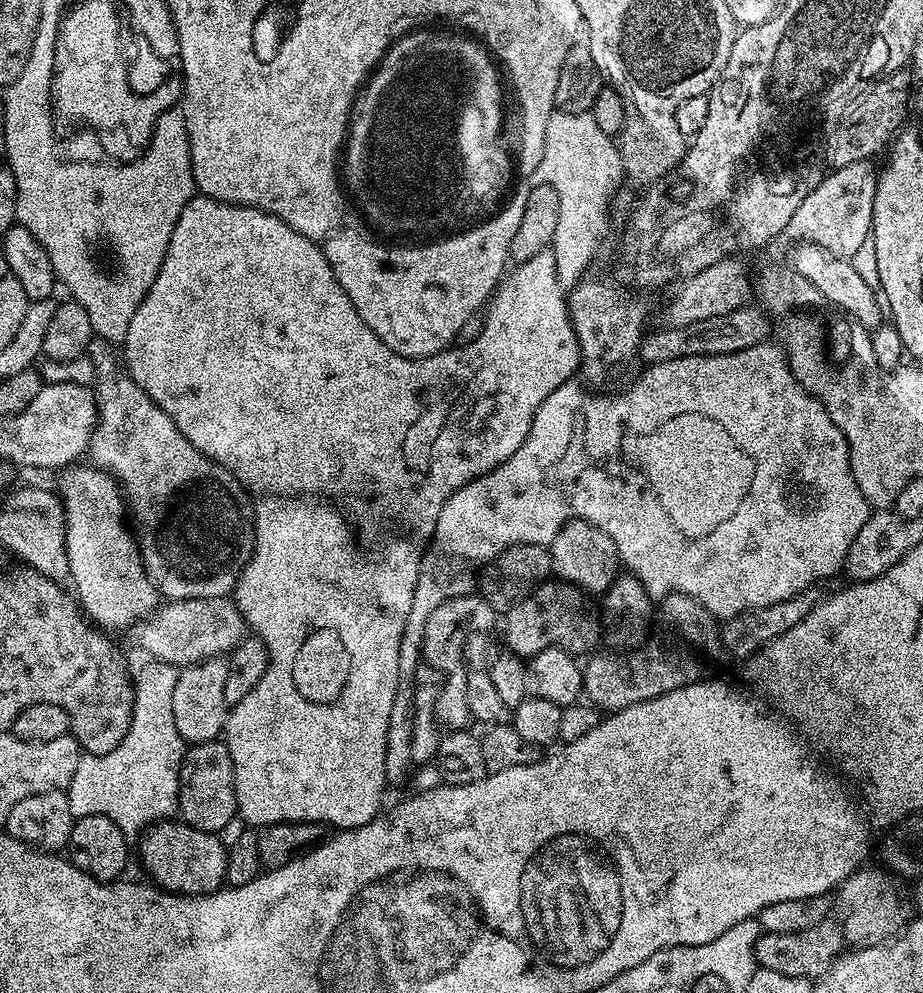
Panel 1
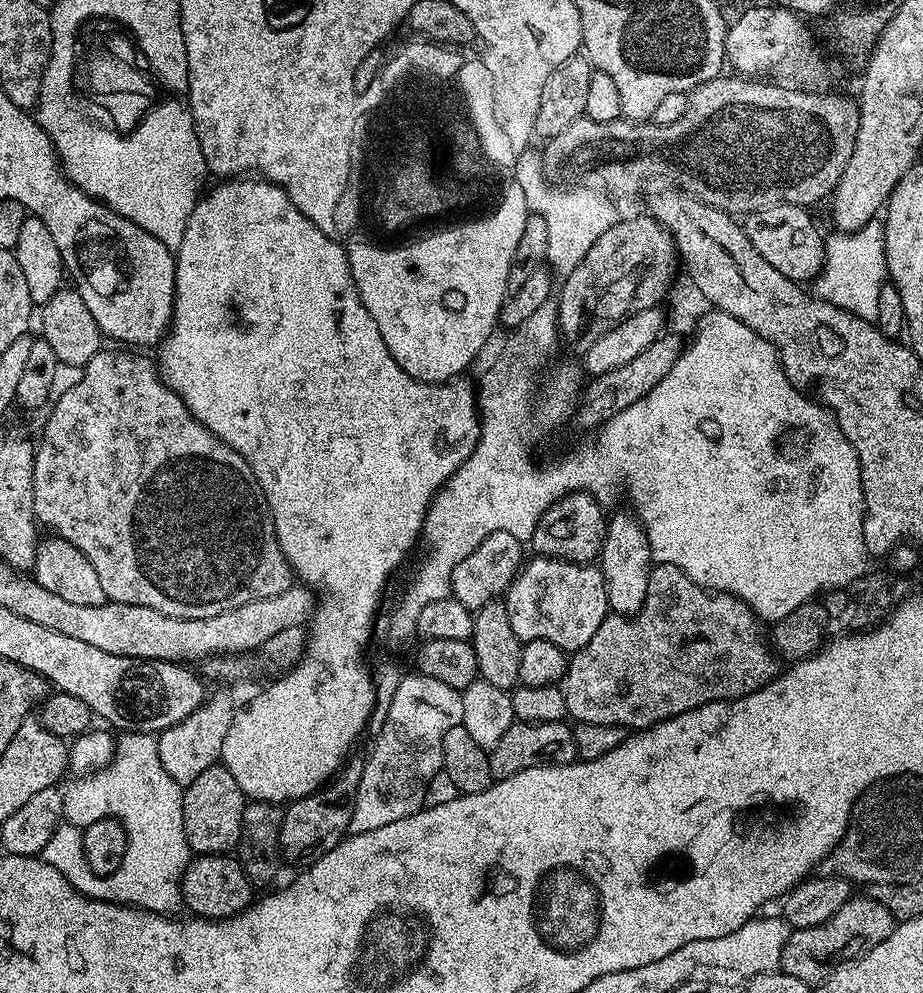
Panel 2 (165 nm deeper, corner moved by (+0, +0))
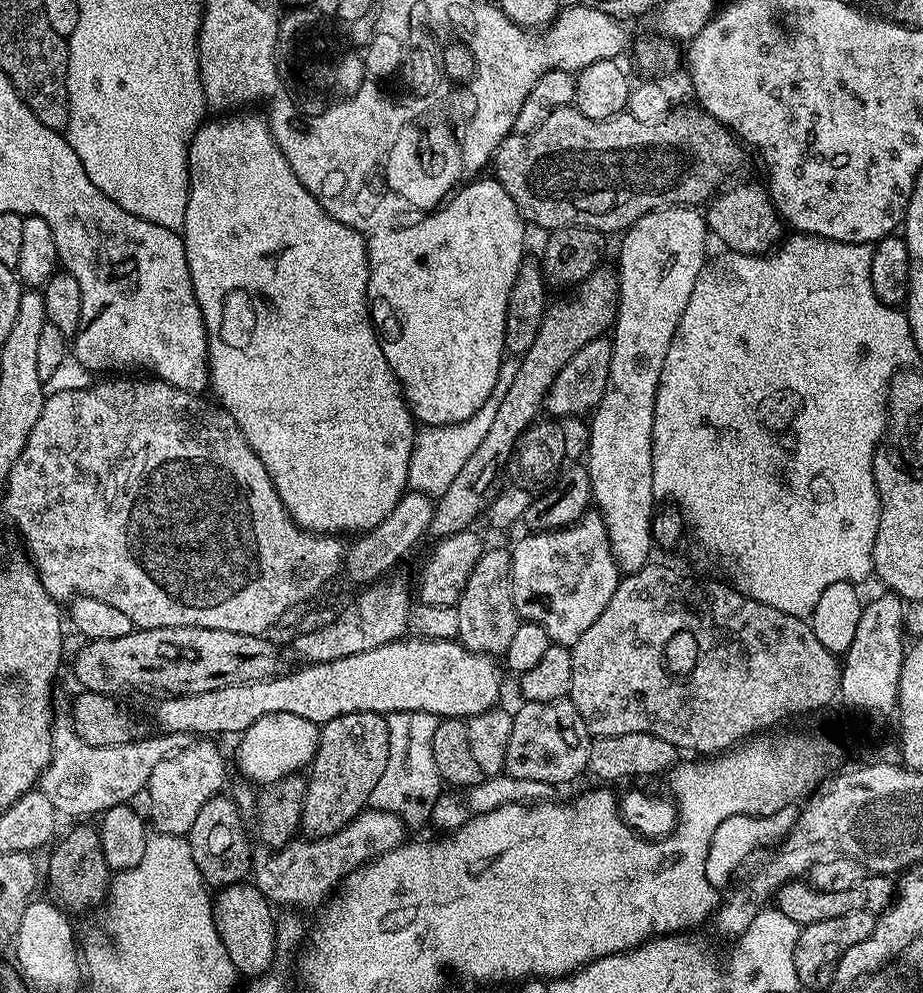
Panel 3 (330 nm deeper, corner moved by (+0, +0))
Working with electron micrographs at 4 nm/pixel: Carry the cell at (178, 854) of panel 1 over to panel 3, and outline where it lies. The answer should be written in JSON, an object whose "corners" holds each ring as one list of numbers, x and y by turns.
{"corners":[[252,882,231,884,215,893,212,902,214,926,218,930,218,938,222,938,222,946,226,946,226,954,230,954,230,962,234,962,241,977,263,977,269,971,267,968,277,959,278,925,272,921,272,911,273,905]]}

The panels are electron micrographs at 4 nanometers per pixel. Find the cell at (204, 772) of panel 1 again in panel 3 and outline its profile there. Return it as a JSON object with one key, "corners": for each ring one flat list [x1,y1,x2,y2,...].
{"corners":[[231,795,210,798,210,802,198,810,198,818,194,818,194,826,190,826,186,837,190,854,194,854,194,866,198,866,205,884,216,890,247,881,254,868,252,844,240,812,241,805]]}

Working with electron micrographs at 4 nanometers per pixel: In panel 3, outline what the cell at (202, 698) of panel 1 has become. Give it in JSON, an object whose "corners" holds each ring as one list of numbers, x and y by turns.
{"corners":[[194,742,186,746,186,750,154,766,154,774,150,774,148,779,146,797,148,796,147,815,150,817,151,827,157,833,187,837,190,826,194,826,194,818,198,818,198,810,202,810,202,806,206,806,210,798,225,791,224,756,212,744,215,743]]}

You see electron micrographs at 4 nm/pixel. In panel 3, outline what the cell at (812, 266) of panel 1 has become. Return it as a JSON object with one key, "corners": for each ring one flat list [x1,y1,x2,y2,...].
{"corners":[[752,184,746,185,745,188,727,188,713,196,707,205,706,219,709,233,713,237,717,236,729,252,763,256,773,251,781,243,786,225,780,219,772,201,768,199,765,189,755,188]]}

